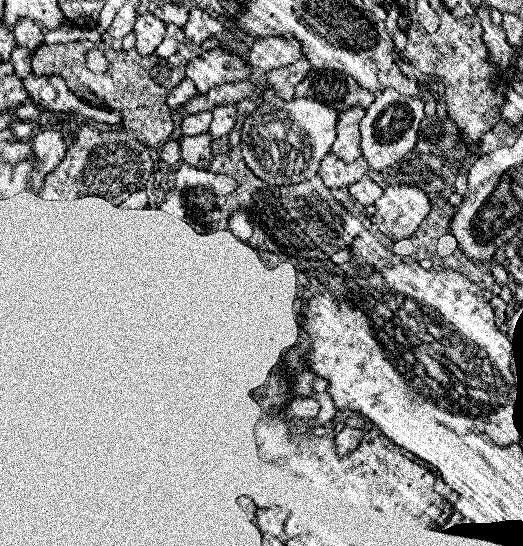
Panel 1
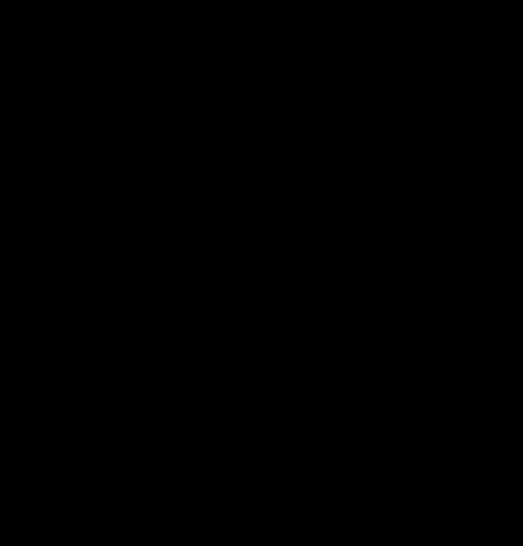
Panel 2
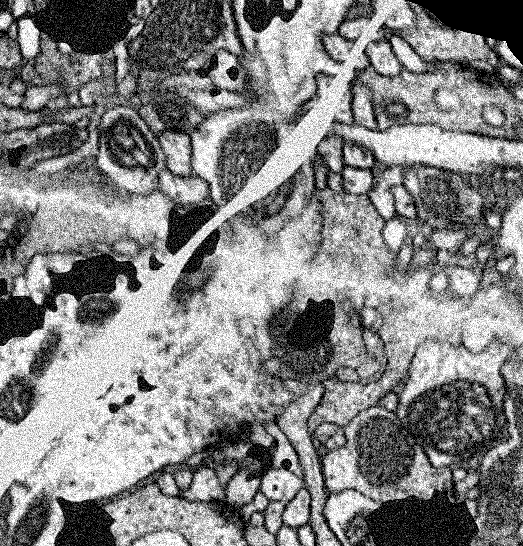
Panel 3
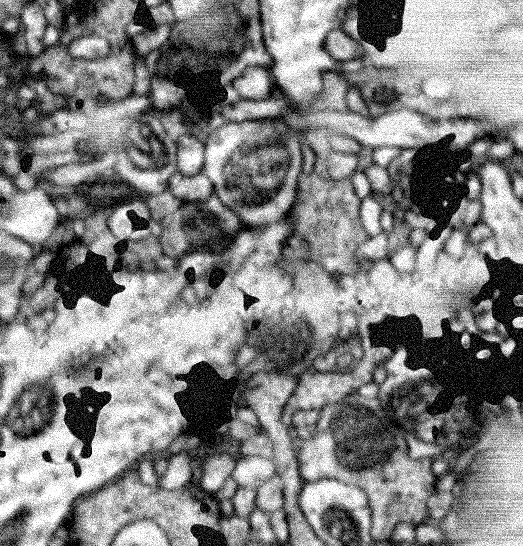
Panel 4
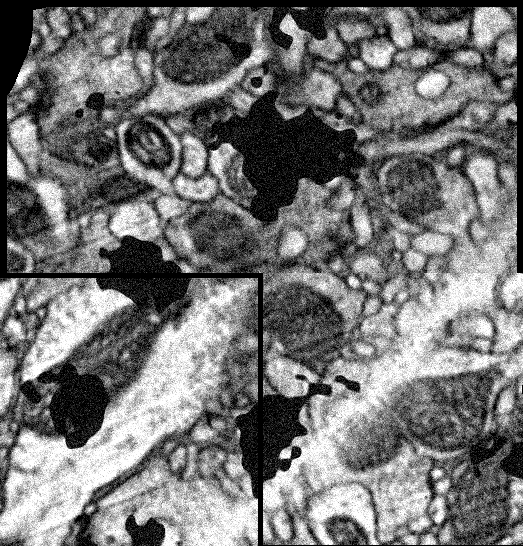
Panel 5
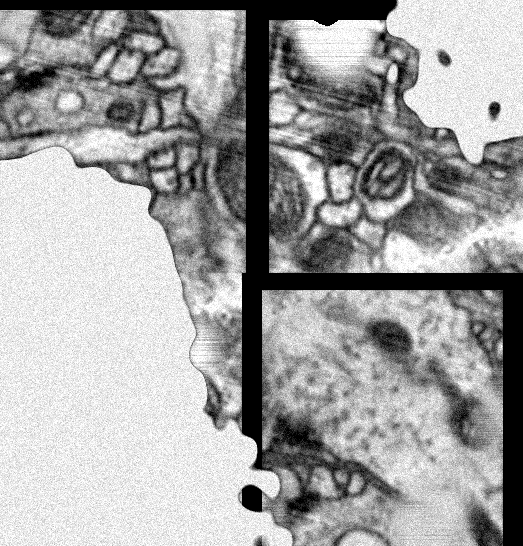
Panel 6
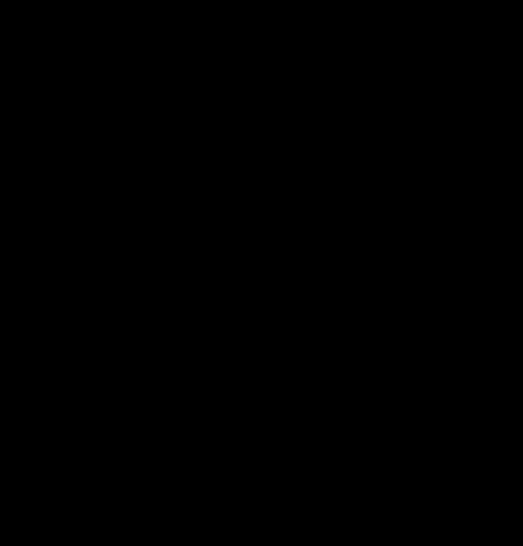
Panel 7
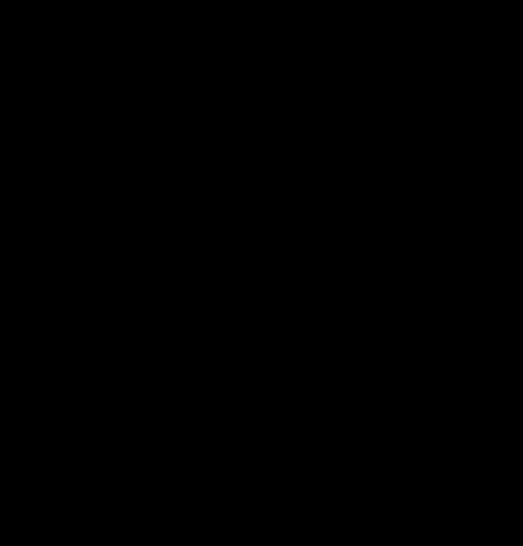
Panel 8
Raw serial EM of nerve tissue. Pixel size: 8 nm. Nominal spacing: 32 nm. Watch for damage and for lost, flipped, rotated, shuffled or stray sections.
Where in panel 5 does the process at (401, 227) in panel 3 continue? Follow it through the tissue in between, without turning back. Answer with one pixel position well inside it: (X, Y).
(359, 215)

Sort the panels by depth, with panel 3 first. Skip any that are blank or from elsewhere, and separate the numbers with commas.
3, 6, 4, 5, 1

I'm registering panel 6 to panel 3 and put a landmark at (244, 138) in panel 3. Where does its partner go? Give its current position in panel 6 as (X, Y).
(274, 167)

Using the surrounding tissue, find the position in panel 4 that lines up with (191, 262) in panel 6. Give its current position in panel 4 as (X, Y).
(316, 245)

